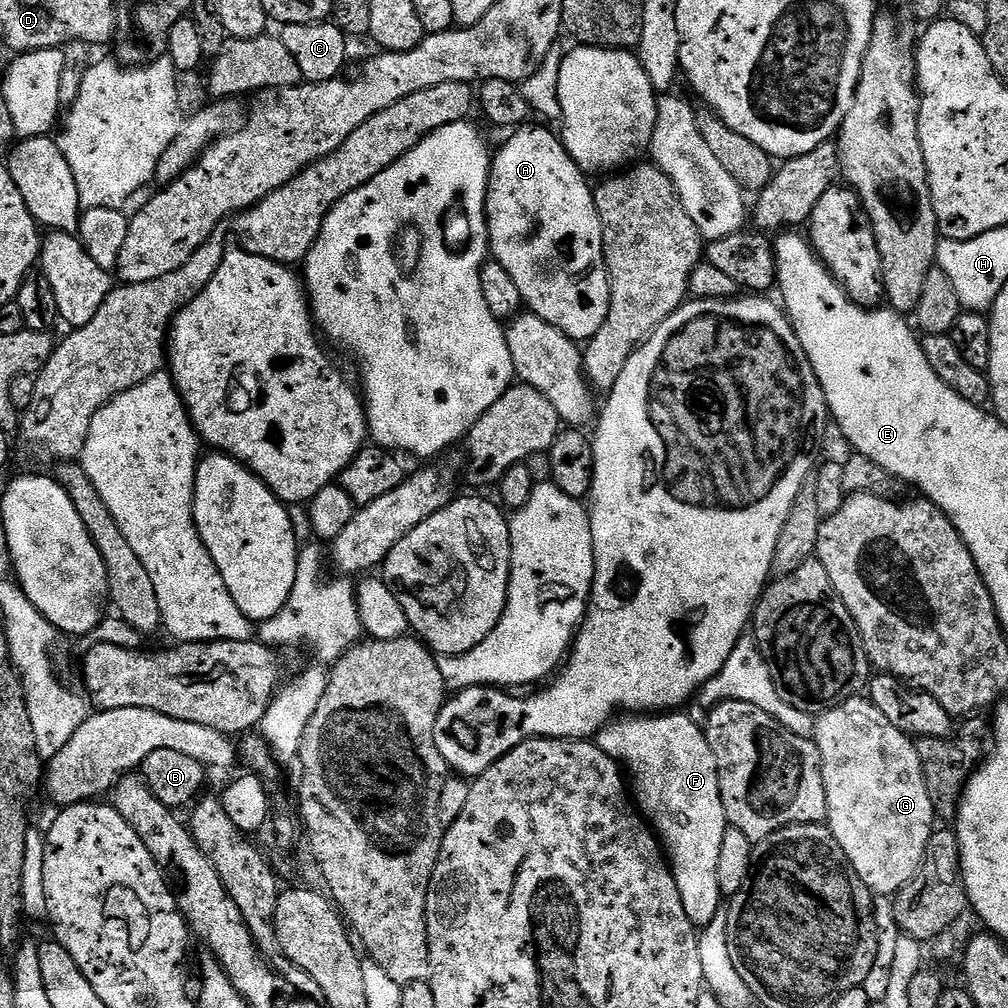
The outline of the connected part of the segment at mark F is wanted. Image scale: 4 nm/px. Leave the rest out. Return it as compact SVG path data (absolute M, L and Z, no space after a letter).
M680 710L667 714L624 714L605 724L596 733L594 743L626 773L634 803L666 853L674 882L678 882L678 894L682 894L682 906L686 906L686 918L690 918L696 929L702 930L722 911L722 897L718 890L718 853L722 851L722 834L726 834L730 825L722 806L714 750L710 750L703 727L684 714Z

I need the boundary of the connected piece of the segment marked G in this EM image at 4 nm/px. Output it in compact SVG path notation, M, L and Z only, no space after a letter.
M853 698L847 704L839 704L838 707L830 708L828 711L821 712L815 717L814 743L820 750L820 773L824 779L826 802L828 803L826 826L834 834L838 846L842 846L850 866L858 874L858 878L862 878L864 885L877 897L895 897L901 888L905 888L916 877L918 870L923 866L924 855L934 831L932 823L937 823L938 820L936 808L933 806L930 798L930 790L924 777L924 771L921 768L918 750L913 737L908 736L902 730L898 730L898 726L894 726L894 722L890 722L890 718L886 718L886 714L882 714L882 710L878 710L872 705L871 700L867 698Z

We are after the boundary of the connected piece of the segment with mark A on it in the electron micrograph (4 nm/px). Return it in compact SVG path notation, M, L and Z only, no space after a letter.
M521 126L511 133L512 136L500 149L495 149L492 156L492 169L488 175L488 201L486 202L486 214L488 215L488 247L491 259L497 260L506 274L514 278L514 286L518 286L518 294L522 294L527 311L532 312L538 318L542 318L550 326L562 330L571 340L587 342L602 330L602 322L606 322L606 314L610 310L610 286L608 271L604 265L604 239L602 238L602 222L598 218L596 209L596 197L593 185L588 185L589 177L570 158L570 154L564 149L564 141L556 136L548 128L532 128L533 126Z

